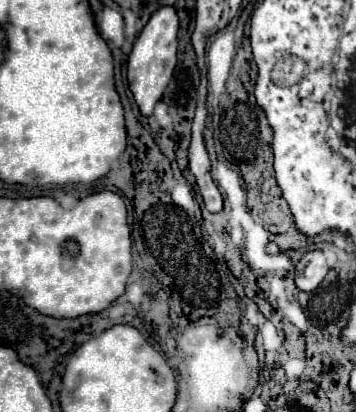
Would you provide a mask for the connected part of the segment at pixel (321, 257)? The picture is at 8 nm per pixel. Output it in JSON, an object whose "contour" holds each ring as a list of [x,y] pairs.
{"contour":[[[321,249],[307,251],[297,263],[295,285],[301,291],[313,291],[325,279],[327,271],[329,271],[329,265],[325,261],[325,253]]]}

